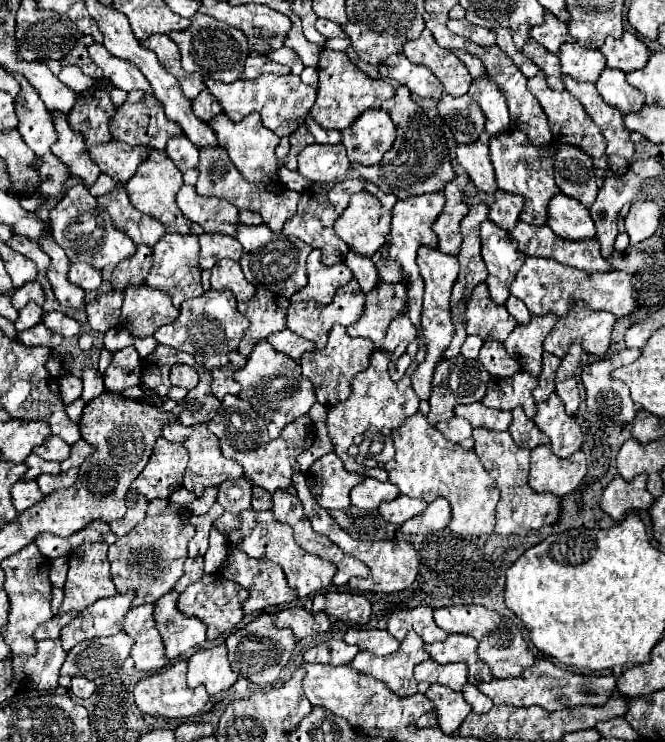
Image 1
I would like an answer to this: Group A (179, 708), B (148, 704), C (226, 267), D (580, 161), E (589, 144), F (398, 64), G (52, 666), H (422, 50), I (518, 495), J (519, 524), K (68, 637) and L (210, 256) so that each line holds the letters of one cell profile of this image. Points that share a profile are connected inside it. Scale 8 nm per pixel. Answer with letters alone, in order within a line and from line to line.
A B
C
D
E
F
G
H
I J
K
L

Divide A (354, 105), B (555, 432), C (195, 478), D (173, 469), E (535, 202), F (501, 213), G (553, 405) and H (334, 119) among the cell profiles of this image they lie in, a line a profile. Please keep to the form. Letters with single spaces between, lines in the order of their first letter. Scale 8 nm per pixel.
A H
B G
C
D
E
F

